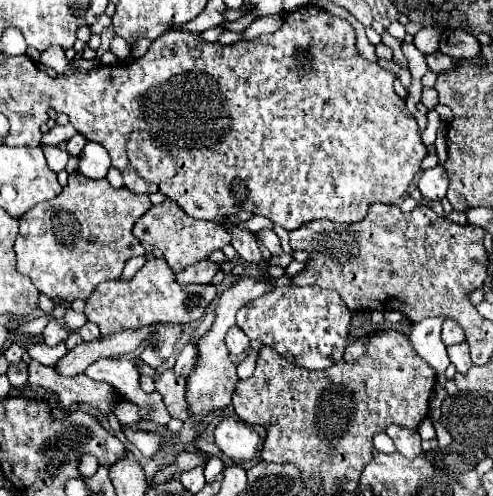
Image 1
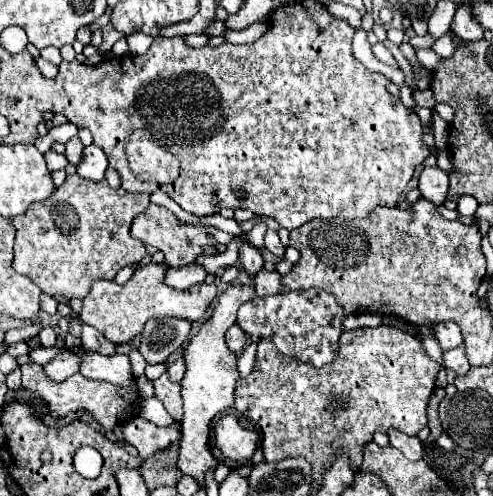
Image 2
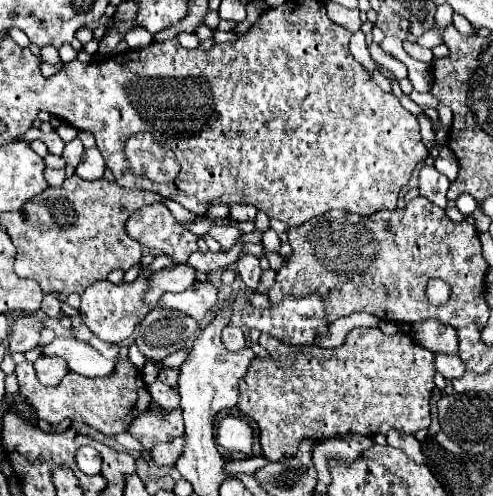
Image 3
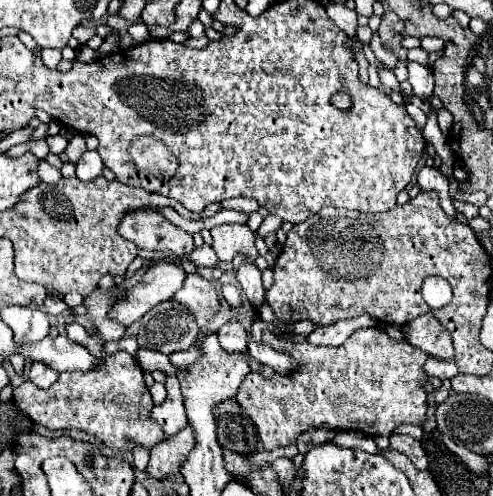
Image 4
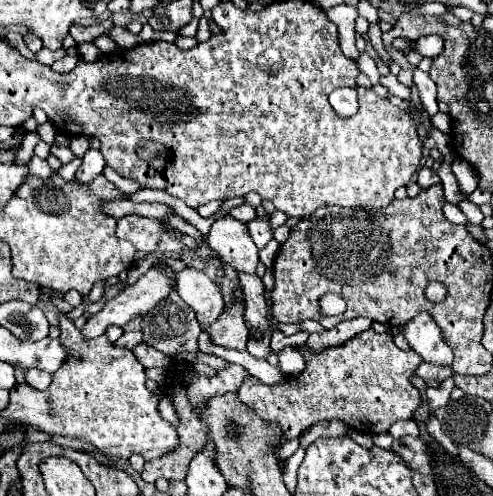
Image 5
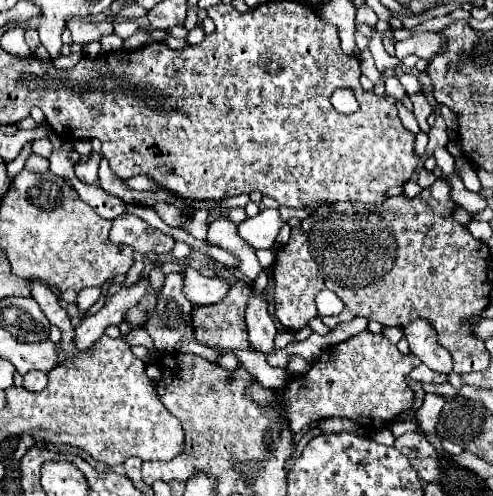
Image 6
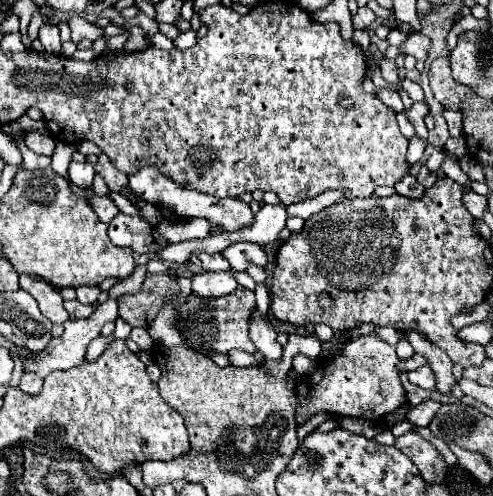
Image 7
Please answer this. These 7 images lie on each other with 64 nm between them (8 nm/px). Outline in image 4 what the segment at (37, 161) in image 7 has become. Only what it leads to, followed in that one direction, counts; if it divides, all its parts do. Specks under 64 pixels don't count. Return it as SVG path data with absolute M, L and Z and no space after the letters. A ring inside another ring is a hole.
M40 160L40 164L38 164L38 176L40 176L42 182L48 182L48 184L56 184L62 178L60 170L52 168L46 160Z

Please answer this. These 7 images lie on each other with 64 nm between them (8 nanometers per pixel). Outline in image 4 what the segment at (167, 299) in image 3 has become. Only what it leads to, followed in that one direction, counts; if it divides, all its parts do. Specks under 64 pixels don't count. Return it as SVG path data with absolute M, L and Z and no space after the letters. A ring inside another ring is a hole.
M186 274L184 286L180 292L176 292L176 298L188 306L188 310L194 314L199 326L199 334L195 341L195 346L199 347L205 335L209 332L210 320L216 316L220 310L220 298L210 280L206 280L200 274Z

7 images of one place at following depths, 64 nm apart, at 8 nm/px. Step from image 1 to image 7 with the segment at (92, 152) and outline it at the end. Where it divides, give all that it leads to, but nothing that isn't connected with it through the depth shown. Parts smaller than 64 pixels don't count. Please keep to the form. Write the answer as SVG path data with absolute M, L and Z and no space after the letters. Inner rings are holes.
M74 162L68 166L68 178L72 184L76 184L78 188L90 188L92 186L92 180L94 180L94 166L90 162Z

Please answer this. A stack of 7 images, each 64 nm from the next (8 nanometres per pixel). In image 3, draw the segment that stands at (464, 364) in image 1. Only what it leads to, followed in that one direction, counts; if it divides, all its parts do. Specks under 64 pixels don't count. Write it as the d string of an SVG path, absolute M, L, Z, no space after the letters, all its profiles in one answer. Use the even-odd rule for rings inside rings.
M436 354L436 356L434 356L434 368L436 368L436 372L440 372L446 380L458 378L458 376L462 376L462 374L466 372L466 368L464 368L464 364L460 362L458 354L454 354L454 356Z

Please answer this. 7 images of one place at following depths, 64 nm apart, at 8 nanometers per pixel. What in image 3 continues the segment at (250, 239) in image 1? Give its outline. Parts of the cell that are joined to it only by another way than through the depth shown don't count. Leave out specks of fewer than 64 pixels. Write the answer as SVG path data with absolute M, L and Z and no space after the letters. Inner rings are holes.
M242 256L238 262L238 276L242 278L242 282L252 290L256 292L256 286L260 282L260 274L262 274L262 268L260 268L260 260L256 256Z

